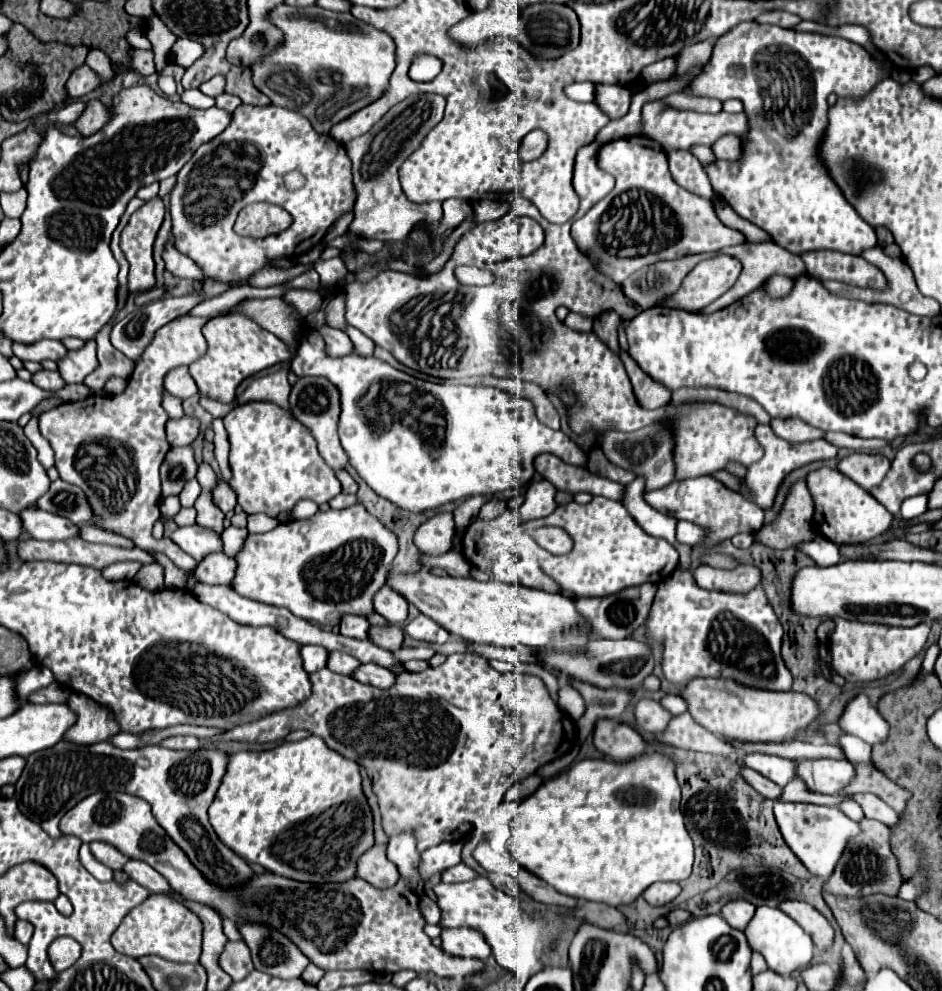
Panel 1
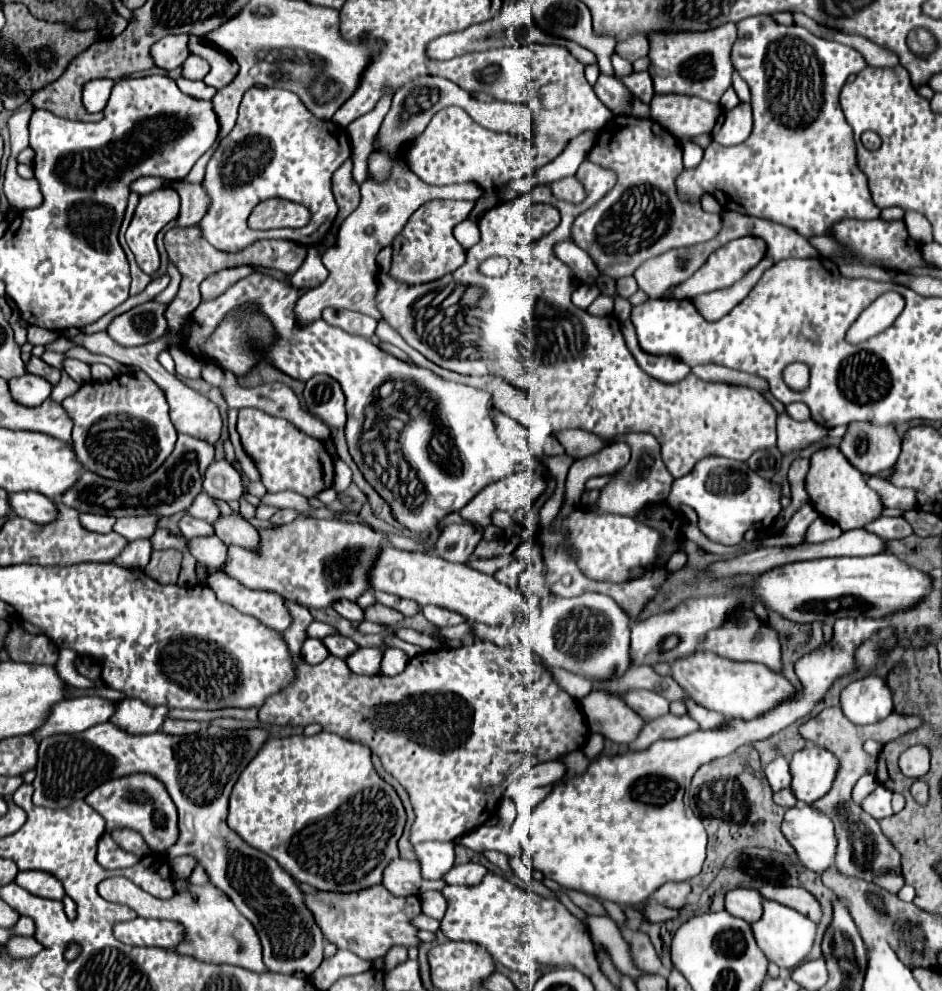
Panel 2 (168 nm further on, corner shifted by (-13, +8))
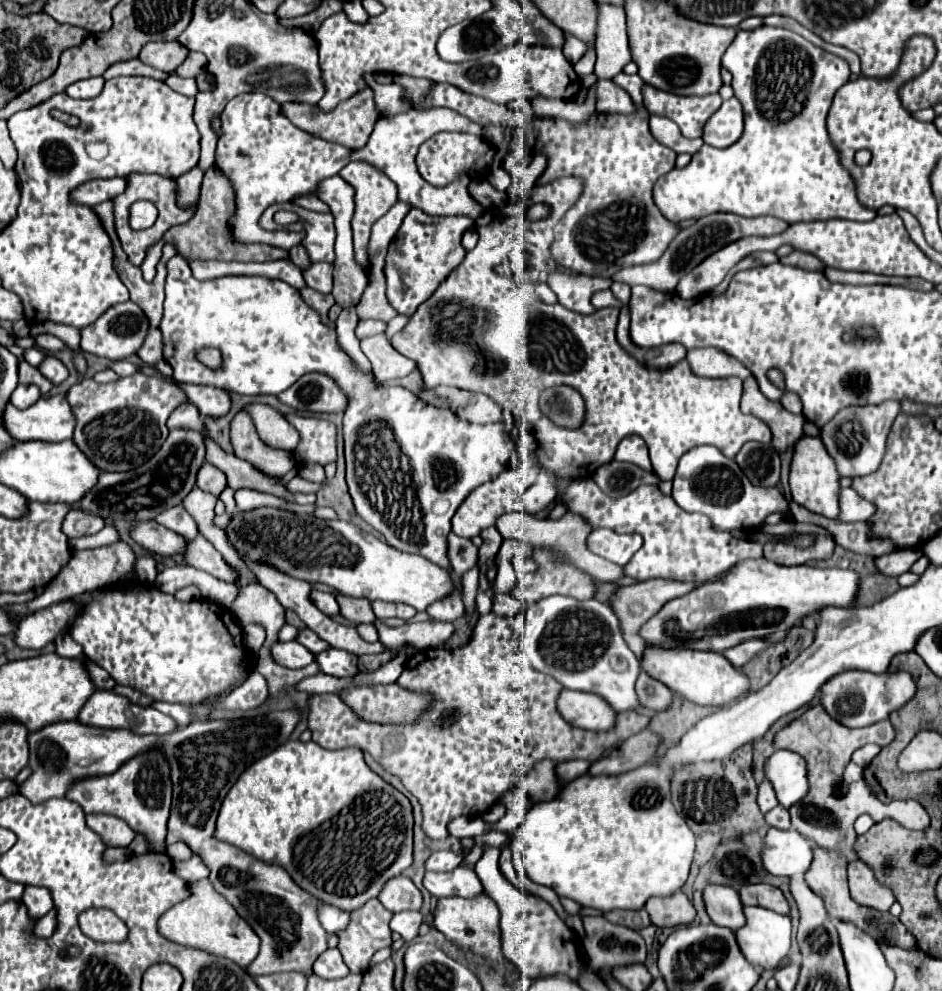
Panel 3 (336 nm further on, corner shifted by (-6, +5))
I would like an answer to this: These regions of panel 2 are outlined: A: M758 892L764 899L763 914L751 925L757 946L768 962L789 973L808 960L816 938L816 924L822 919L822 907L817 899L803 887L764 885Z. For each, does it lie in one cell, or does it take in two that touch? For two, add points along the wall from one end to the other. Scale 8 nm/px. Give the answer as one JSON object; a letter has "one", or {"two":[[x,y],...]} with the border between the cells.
{"A":{"two":[[764,899],[773,899],[792,907],[816,923]]}}

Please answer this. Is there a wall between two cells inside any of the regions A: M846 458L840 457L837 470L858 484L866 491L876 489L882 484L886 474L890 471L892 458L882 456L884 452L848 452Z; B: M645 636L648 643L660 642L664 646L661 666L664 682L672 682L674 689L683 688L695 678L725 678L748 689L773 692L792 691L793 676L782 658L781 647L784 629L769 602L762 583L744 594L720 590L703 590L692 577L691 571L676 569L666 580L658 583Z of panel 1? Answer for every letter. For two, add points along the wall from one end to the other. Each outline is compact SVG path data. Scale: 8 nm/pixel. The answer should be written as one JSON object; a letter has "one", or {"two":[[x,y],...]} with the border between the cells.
{"A":"one","B":"one"}

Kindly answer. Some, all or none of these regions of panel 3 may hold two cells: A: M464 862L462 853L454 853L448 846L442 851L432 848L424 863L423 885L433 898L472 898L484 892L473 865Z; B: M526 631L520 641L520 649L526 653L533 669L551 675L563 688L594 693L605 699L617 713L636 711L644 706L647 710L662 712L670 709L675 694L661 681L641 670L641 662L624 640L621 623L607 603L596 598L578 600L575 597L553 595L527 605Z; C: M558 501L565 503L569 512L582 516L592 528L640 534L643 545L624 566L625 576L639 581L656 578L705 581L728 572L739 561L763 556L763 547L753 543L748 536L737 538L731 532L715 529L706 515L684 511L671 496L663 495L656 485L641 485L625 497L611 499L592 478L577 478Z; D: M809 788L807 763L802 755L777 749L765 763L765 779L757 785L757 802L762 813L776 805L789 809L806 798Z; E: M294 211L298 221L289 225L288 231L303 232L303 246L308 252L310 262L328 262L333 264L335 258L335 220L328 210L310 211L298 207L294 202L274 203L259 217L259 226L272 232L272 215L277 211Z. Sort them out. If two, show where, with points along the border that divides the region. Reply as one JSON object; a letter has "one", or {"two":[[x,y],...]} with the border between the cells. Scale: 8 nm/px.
{"A":{"two":[[463,863],[458,864],[451,870],[425,872]]},"B":{"two":[[641,670],[634,683],[634,689],[637,699],[642,705]]},"C":"one","D":{"two":[[765,779],[771,784],[779,803]]},"E":"one"}

